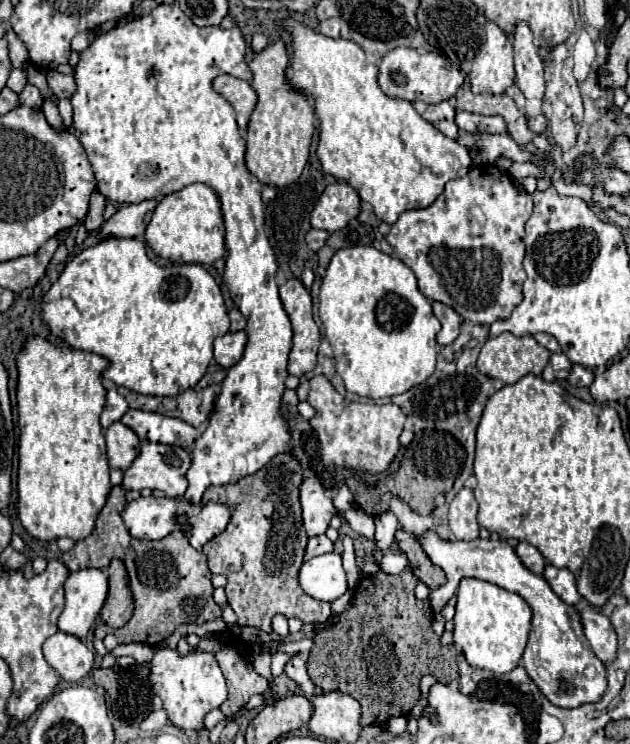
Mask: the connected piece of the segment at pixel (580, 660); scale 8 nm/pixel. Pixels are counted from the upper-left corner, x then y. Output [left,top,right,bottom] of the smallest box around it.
[422,532,608,708]

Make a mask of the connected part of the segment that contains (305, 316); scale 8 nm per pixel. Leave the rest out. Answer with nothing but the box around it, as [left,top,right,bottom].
[280,278,320,378]

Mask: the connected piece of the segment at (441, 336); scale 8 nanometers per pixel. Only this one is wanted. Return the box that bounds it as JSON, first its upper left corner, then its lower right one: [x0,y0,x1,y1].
[432,302,462,346]

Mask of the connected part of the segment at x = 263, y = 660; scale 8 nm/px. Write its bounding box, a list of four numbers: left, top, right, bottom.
[253,654,274,685]

